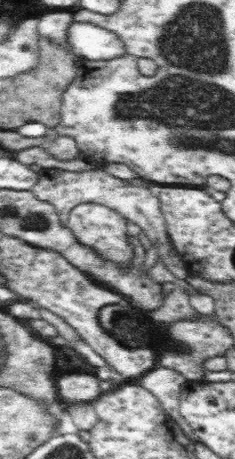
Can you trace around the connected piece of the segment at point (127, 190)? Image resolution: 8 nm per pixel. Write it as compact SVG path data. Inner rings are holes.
M103 168L82 170L82 172L62 171L58 169L47 169L41 172L37 183L31 191L38 200L50 203L59 216L60 223L67 227L70 211L79 204L92 203L103 204L105 207L120 213L126 222L132 222L141 228L156 251L156 258L176 277L178 283L185 283L190 272L187 270L186 262L180 255L174 252L170 242L163 212L161 211L160 199L145 184L130 184L129 181L119 179L104 171Z

